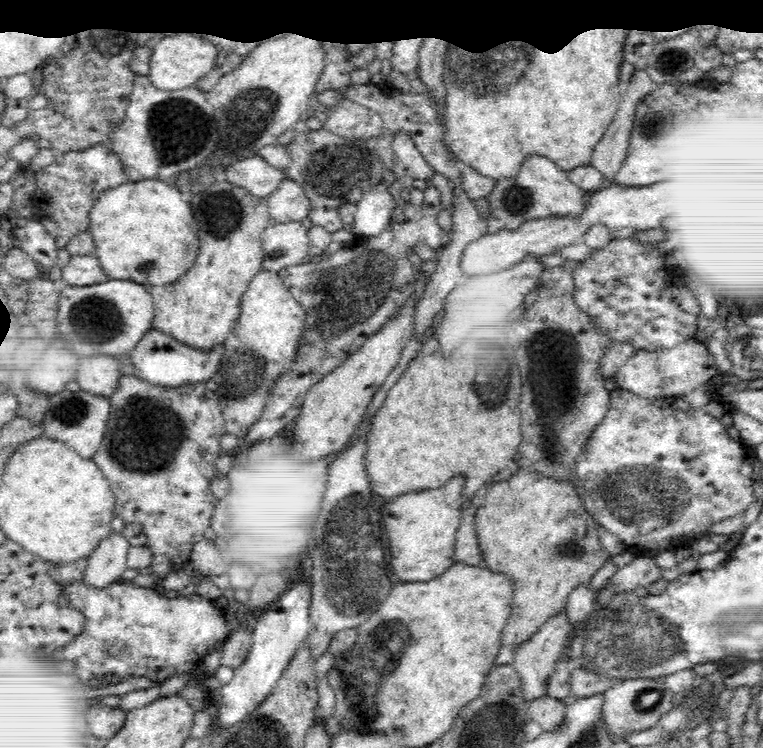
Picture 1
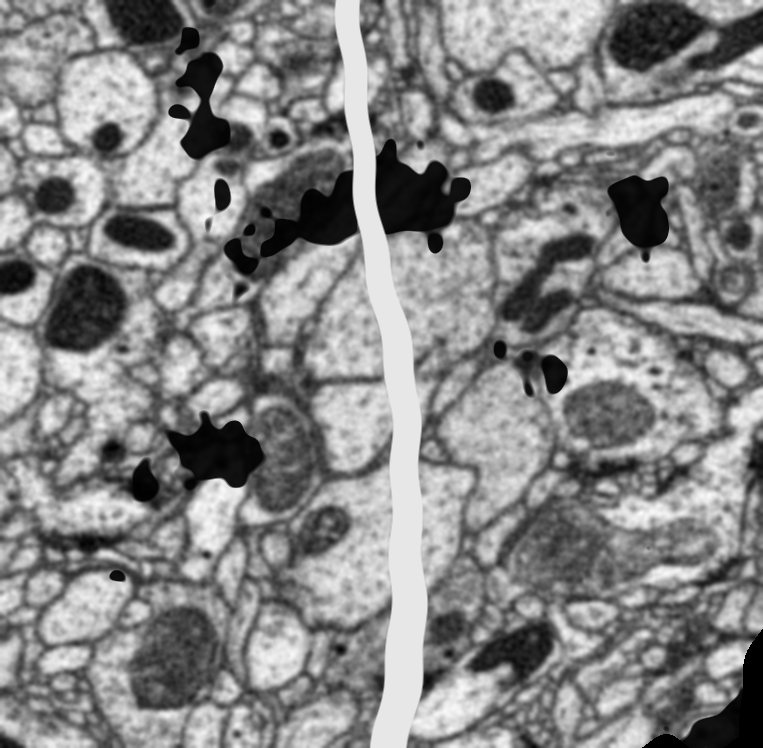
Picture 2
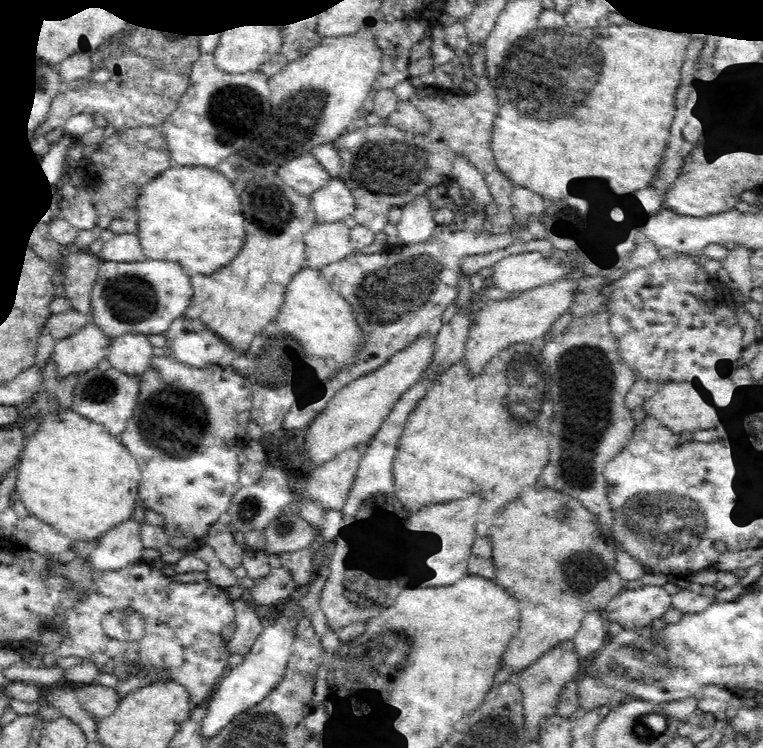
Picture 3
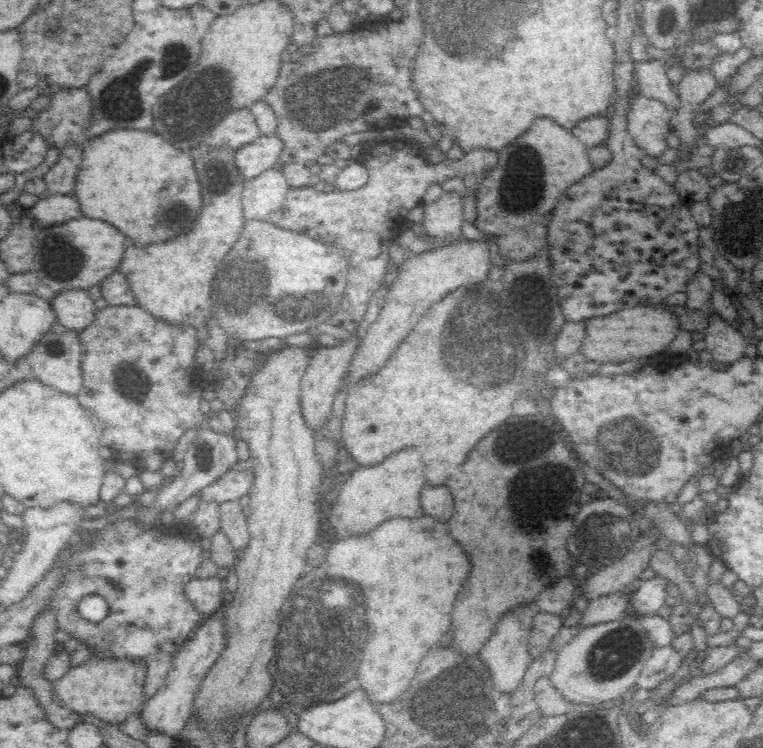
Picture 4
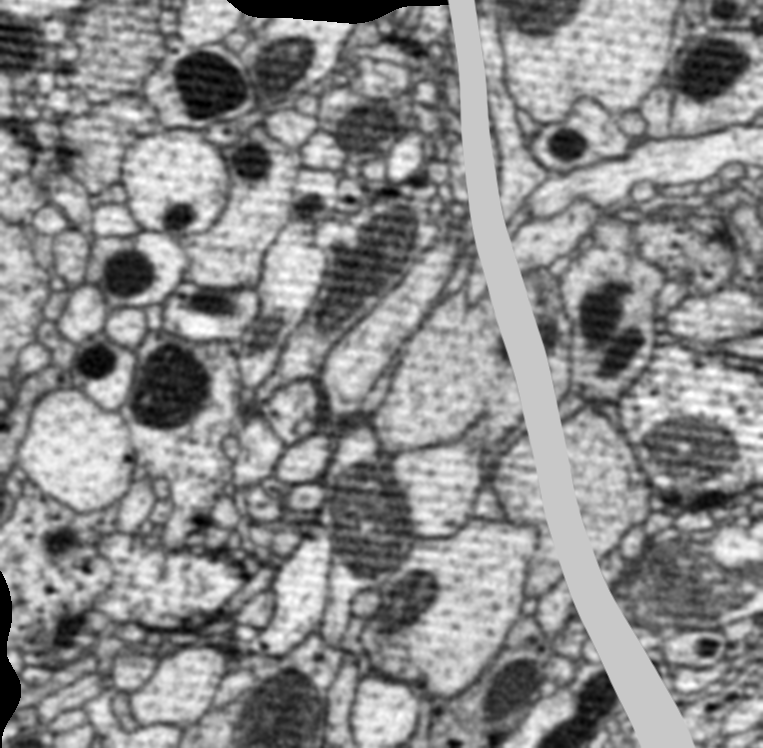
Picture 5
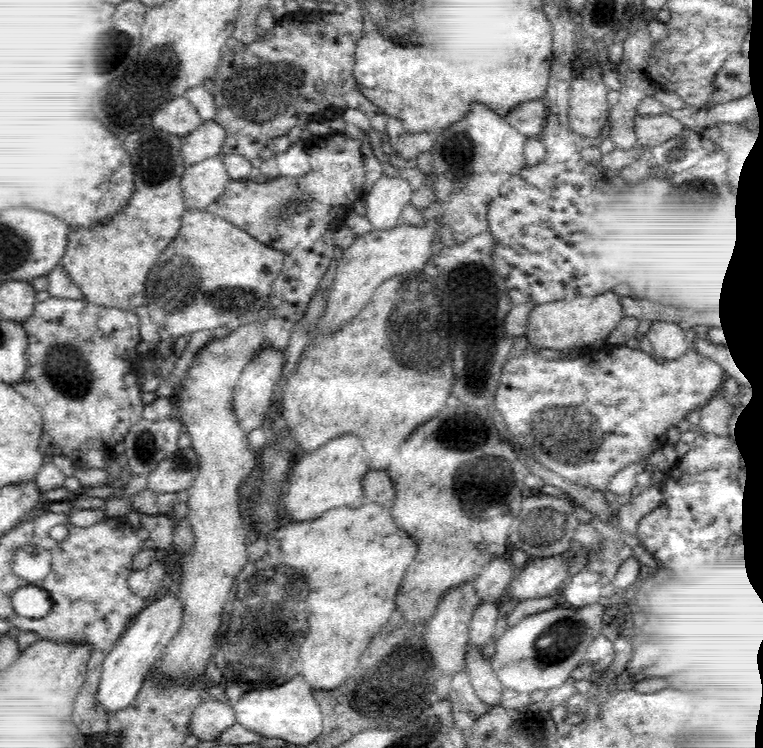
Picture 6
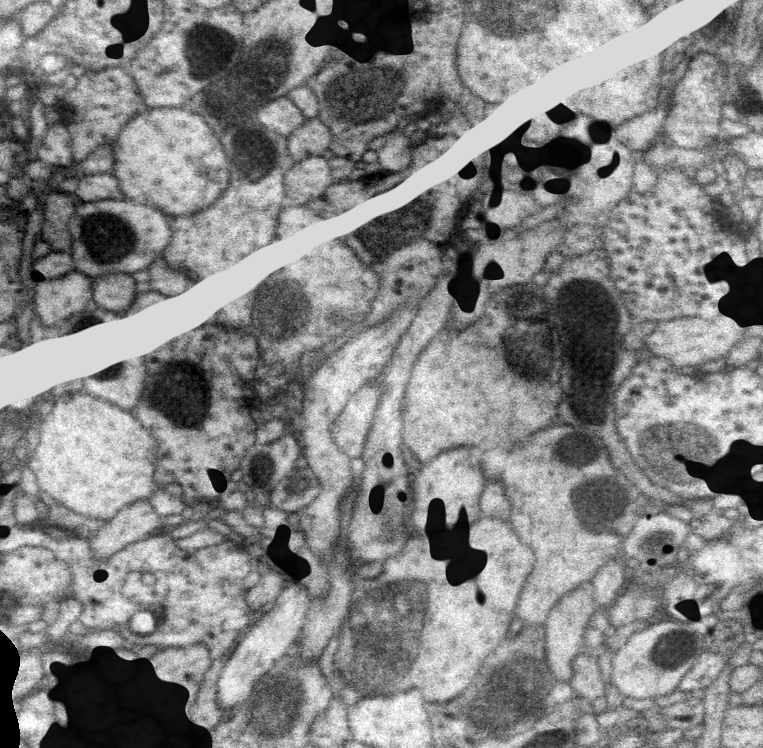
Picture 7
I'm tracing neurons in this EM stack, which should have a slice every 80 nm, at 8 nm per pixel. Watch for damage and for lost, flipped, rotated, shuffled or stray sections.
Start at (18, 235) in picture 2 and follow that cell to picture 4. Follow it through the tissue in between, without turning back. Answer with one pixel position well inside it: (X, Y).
(18, 322)

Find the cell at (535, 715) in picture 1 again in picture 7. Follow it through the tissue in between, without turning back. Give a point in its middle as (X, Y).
(586, 680)

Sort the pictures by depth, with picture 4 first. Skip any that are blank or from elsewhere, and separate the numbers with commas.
4, 6, 7, 3, 1, 5, 2

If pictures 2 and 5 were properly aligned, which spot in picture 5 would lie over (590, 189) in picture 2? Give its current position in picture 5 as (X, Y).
(654, 226)

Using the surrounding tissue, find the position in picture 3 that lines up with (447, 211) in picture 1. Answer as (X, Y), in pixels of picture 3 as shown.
(495, 220)

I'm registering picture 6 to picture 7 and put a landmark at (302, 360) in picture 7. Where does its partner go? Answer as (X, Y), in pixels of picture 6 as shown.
(190, 338)

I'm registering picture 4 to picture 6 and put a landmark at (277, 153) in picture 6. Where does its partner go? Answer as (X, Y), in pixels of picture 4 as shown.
(339, 161)

